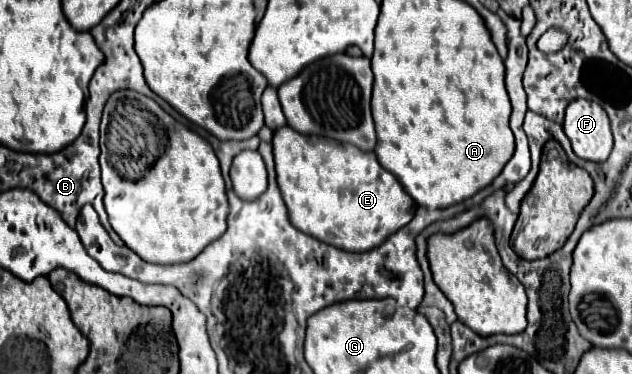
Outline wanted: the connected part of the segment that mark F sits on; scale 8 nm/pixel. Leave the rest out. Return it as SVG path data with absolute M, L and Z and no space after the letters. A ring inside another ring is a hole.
M572 100L566 108L566 118L564 118L564 132L572 142L572 150L578 158L582 160L592 160L592 162L602 162L610 156L612 152L612 132L610 132L610 120L608 114L602 110L600 104L592 100Z

